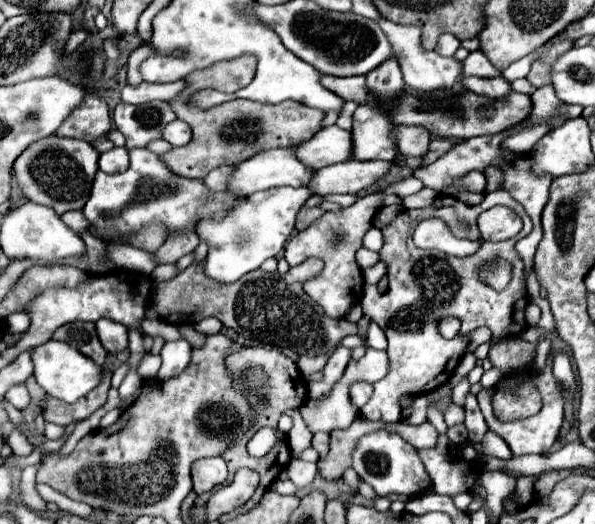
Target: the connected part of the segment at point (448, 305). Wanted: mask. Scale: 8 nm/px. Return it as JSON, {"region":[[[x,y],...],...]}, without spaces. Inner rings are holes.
{"region":[[[496,190],[496,192],[488,192],[482,200],[482,204],[478,206],[466,206],[462,204],[460,200],[456,198],[450,198],[450,196],[438,196],[436,202],[428,208],[422,208],[422,210],[406,210],[402,212],[400,216],[396,216],[392,220],[392,224],[388,228],[382,230],[384,234],[384,246],[380,250],[380,260],[384,260],[388,264],[388,292],[386,294],[376,294],[376,296],[362,296],[362,310],[364,310],[364,316],[368,316],[372,322],[376,322],[386,338],[388,338],[388,356],[390,356],[390,374],[382,380],[378,380],[374,384],[374,394],[372,398],[368,400],[368,404],[360,410],[360,414],[368,420],[382,420],[382,422],[398,422],[400,420],[400,396],[404,394],[420,394],[426,390],[428,382],[432,380],[432,390],[436,390],[440,384],[444,384],[446,380],[450,380],[450,376],[454,374],[460,358],[464,356],[466,352],[466,346],[468,346],[468,334],[480,326],[488,326],[492,330],[492,336],[520,336],[524,332],[524,328],[528,326],[526,324],[526,318],[524,318],[524,310],[526,310],[526,304],[528,304],[528,292],[526,292],[526,280],[524,280],[524,268],[522,268],[522,258],[518,256],[518,252],[514,250],[514,244],[524,238],[528,232],[532,230],[532,222],[530,218],[526,216],[526,212],[522,210],[520,204],[514,202],[514,198],[506,192],[506,190]],[[492,206],[508,206],[512,208],[524,222],[524,228],[510,240],[504,240],[504,242],[482,242],[480,250],[472,256],[466,256],[466,258],[454,258],[454,256],[448,256],[448,254],[442,254],[442,252],[434,252],[434,250],[418,250],[412,240],[410,240],[410,234],[412,234],[412,226],[418,224],[422,218],[432,218],[432,216],[438,216],[438,218],[444,218],[450,226],[452,226],[452,232],[458,234],[460,238],[468,238],[468,240],[474,240],[474,238],[480,238],[480,232],[478,232],[478,226],[476,226],[476,218],[480,212],[492,208]],[[492,256],[500,256],[504,260],[510,260],[512,262],[512,282],[506,290],[502,292],[496,292],[494,288],[486,286],[480,282],[478,278],[478,266],[486,260],[490,260]],[[424,296],[452,296],[452,300],[448,302],[442,302],[440,306],[432,306],[428,308],[428,302]],[[446,316],[456,316],[460,318],[462,322],[462,328],[460,328],[460,334],[452,340],[446,340],[438,334],[438,322]]]}

